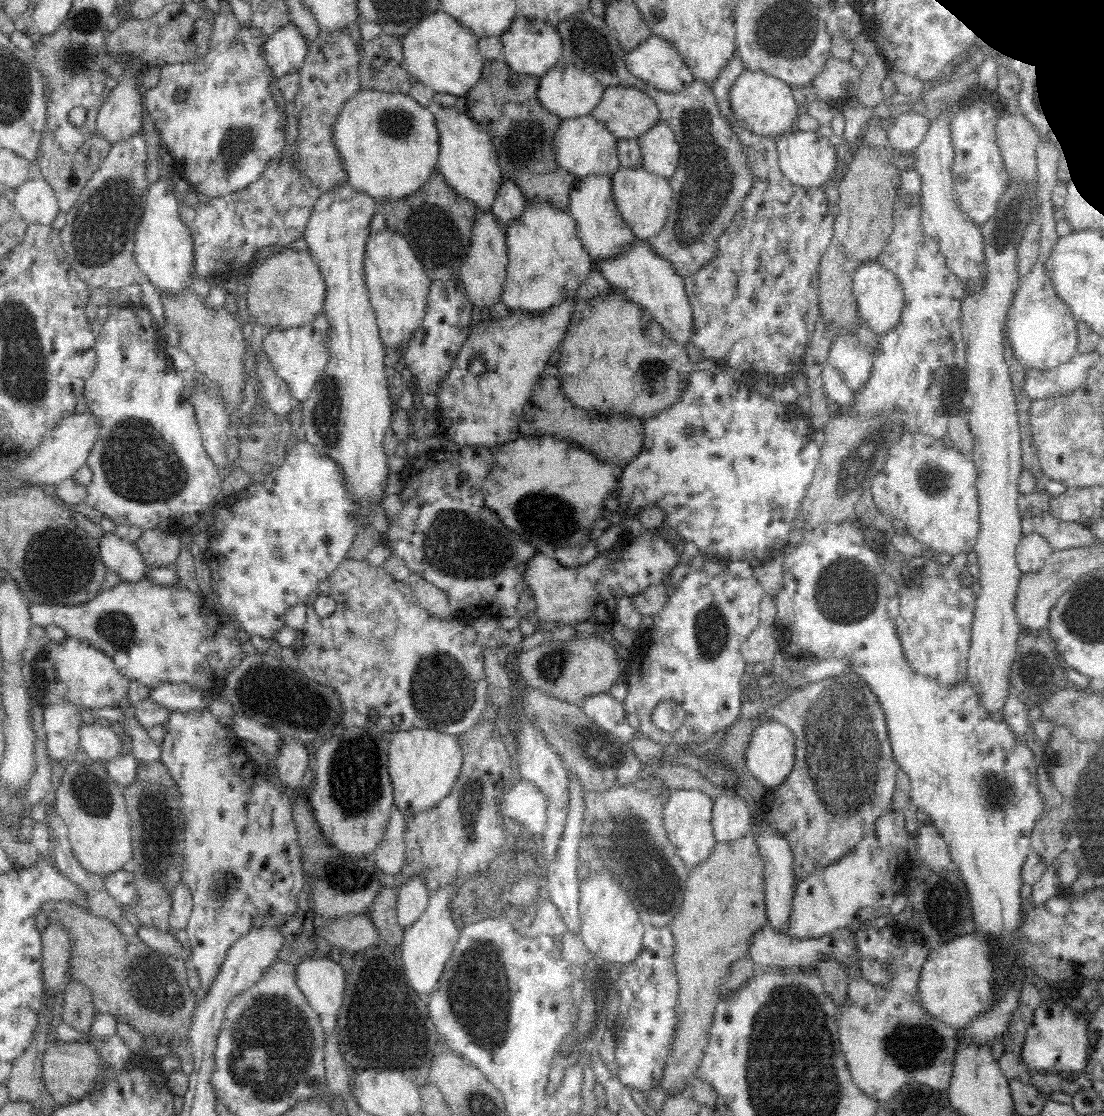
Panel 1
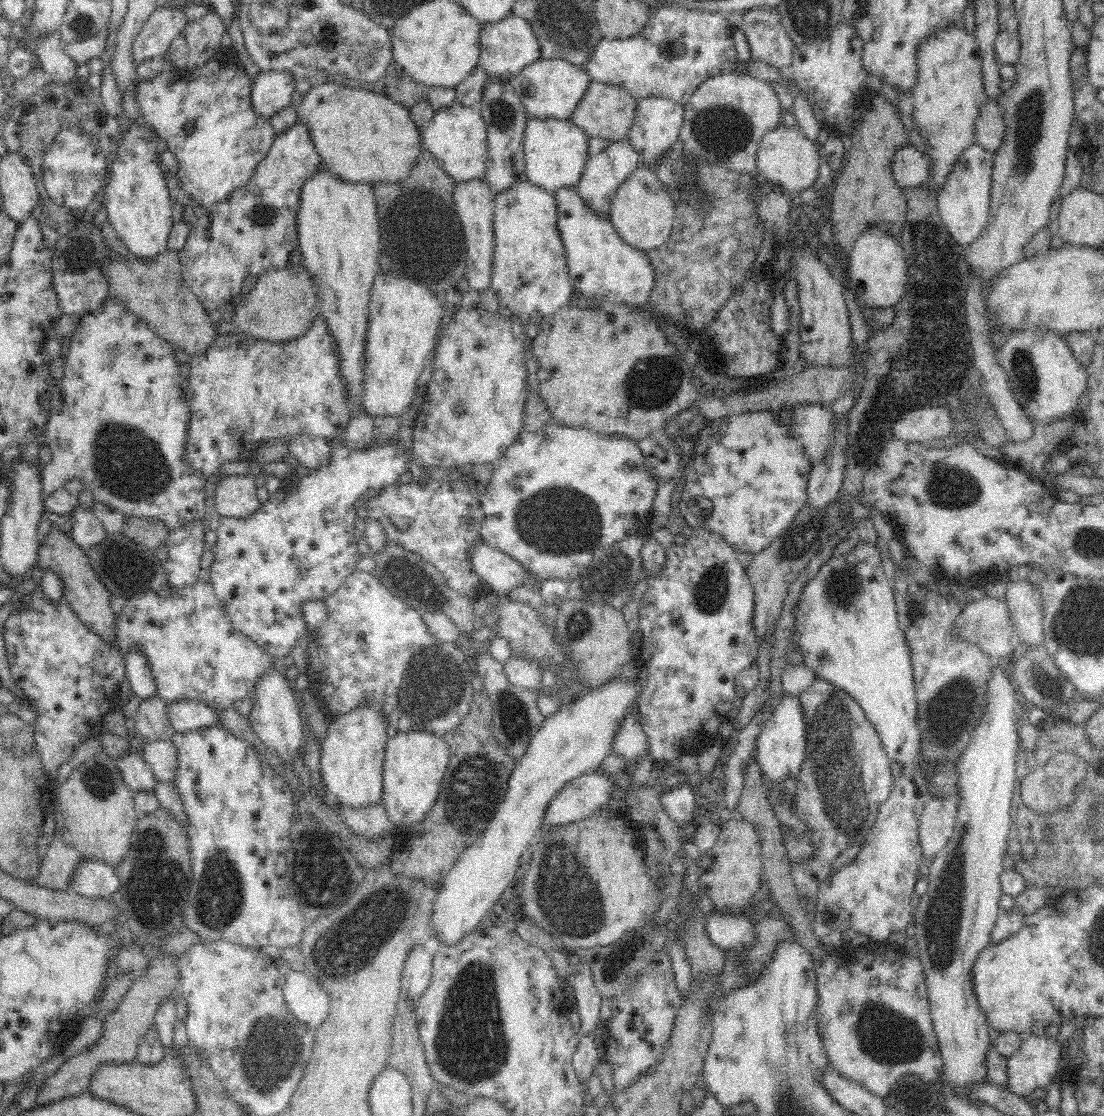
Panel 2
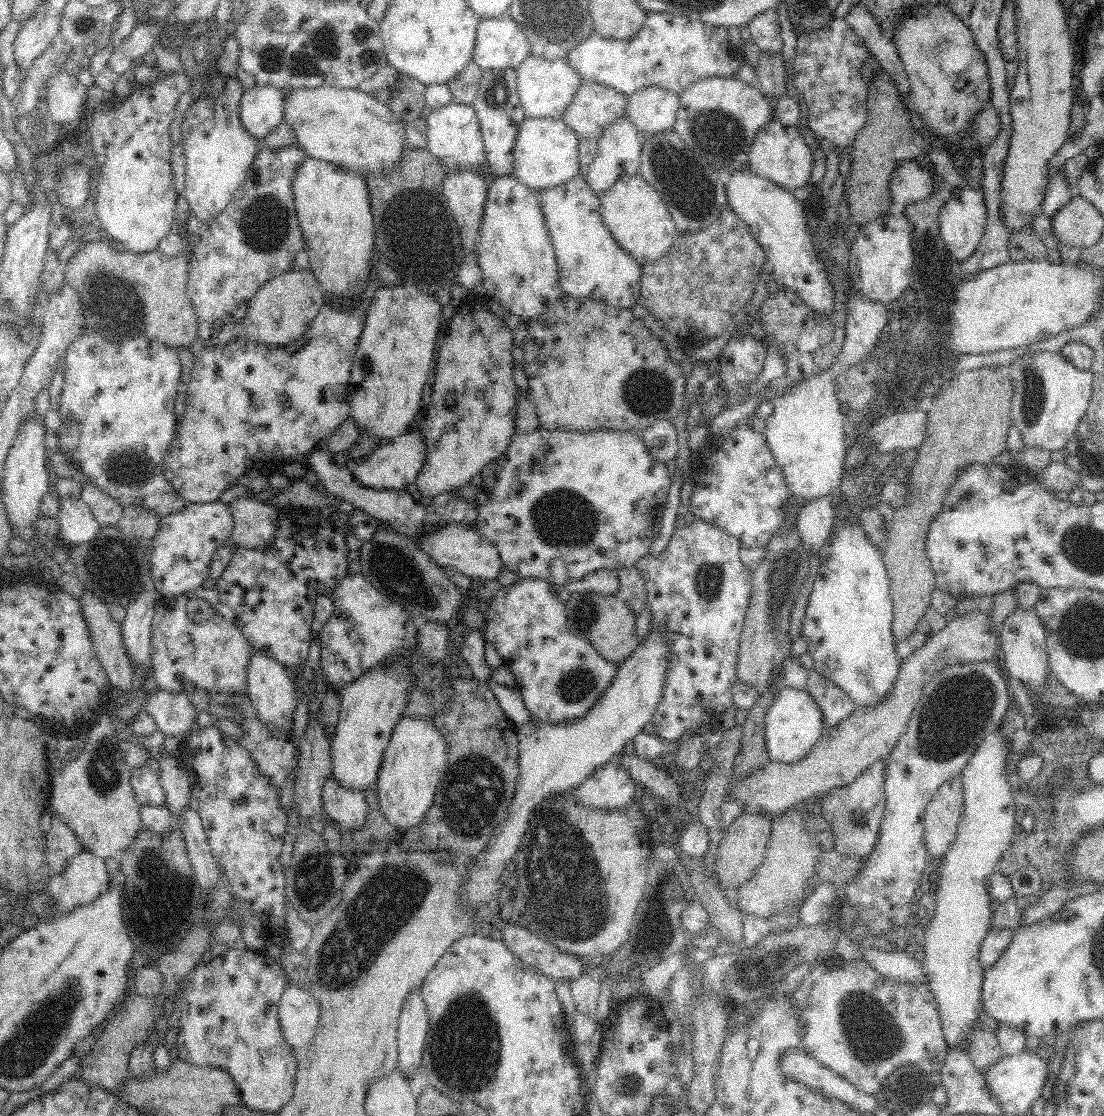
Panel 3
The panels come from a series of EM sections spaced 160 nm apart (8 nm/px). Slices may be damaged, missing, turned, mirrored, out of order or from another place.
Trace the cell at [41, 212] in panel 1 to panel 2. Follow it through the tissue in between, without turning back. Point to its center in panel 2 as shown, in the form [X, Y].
[19, 188]

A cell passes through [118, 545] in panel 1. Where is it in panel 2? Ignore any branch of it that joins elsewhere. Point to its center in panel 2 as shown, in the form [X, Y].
[87, 530]

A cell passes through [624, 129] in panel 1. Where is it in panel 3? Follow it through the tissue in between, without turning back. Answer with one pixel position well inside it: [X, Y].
[595, 107]

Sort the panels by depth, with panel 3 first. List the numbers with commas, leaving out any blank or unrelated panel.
3, 2, 1

